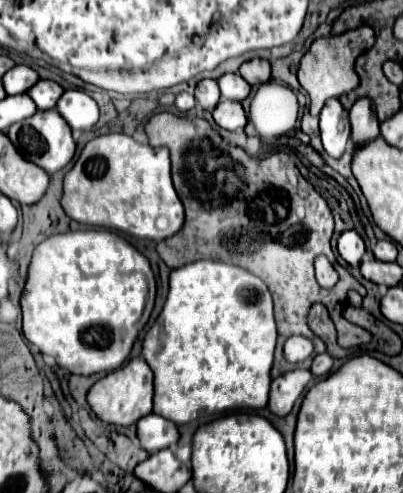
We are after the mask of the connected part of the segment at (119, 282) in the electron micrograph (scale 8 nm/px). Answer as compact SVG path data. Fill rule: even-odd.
M78 230L46 238L36 246L26 284L22 290L22 330L30 344L52 356L72 374L112 372L124 364L140 330L147 324L154 307L156 280L146 256L142 256L120 234L108 230Z

